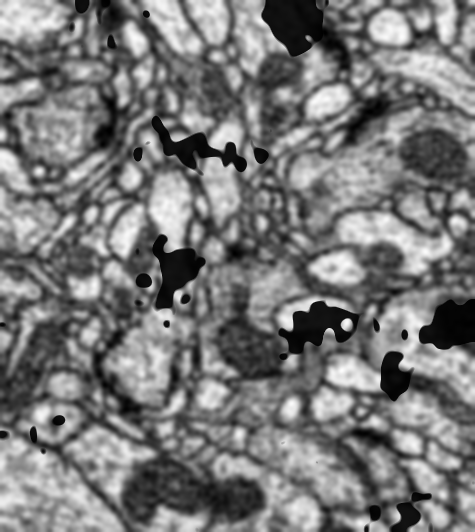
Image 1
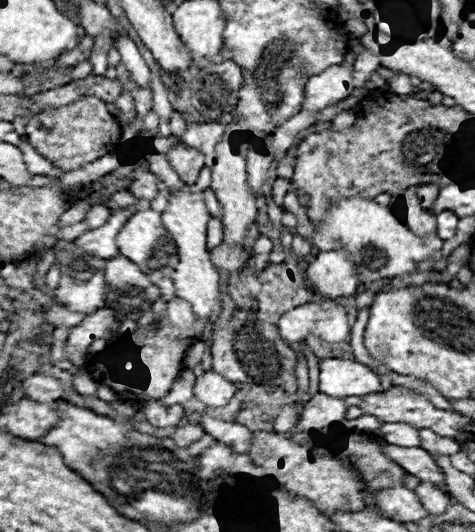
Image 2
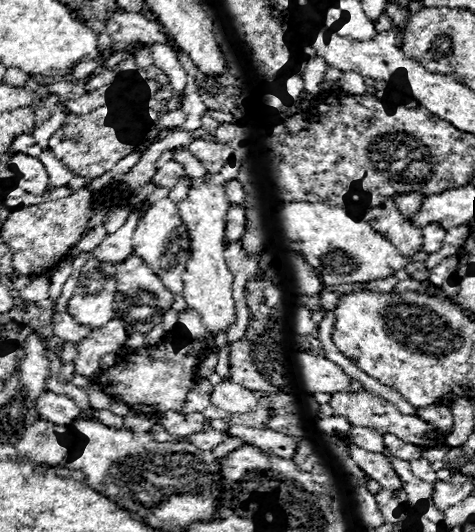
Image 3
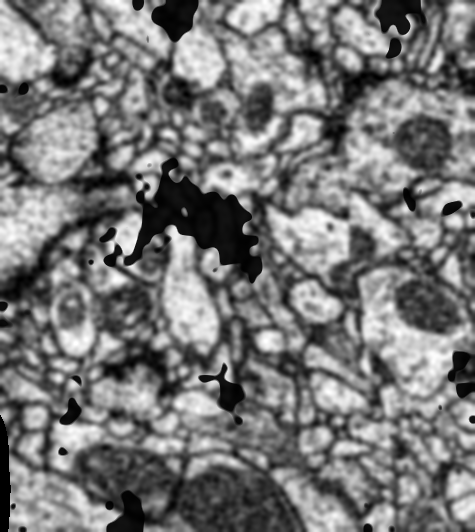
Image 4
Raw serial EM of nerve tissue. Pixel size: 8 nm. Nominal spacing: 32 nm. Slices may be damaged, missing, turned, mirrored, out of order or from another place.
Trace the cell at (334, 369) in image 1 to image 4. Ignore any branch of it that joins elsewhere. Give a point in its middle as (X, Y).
(335, 398)

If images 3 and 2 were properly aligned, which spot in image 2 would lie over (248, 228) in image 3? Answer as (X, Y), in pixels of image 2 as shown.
(225, 232)

